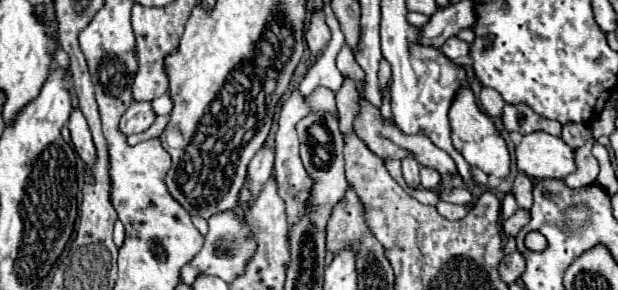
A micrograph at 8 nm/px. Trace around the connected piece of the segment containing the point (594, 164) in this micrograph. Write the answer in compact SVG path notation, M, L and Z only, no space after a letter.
M589 139L585 143L583 149L575 151L575 163L577 163L577 171L565 177L565 185L567 187L585 187L591 185L597 175L599 175L599 161L593 157L591 153L591 145L595 143L595 139Z

